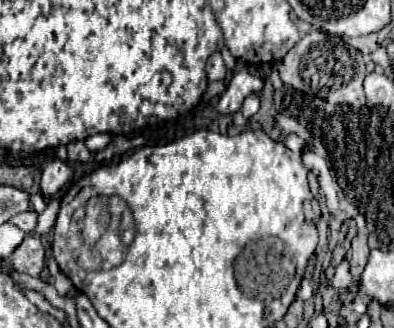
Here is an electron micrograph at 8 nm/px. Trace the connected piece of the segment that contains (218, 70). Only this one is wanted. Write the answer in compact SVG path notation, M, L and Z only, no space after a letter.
M214 52L210 58L208 58L208 64L206 64L206 76L208 76L208 82L218 82L218 80L224 80L228 74L224 62L222 62L222 56L220 52Z

